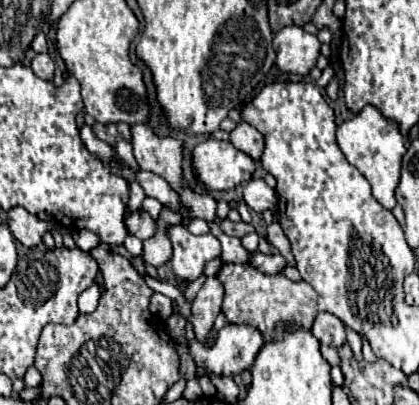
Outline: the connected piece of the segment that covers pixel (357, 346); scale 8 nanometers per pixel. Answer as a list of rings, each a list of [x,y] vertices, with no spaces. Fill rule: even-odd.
[[[345,327],[345,329],[347,329],[347,343],[349,343],[349,347],[353,349],[355,357],[361,359],[361,357],[363,357],[363,355],[361,355],[361,337],[359,337],[351,327]]]

